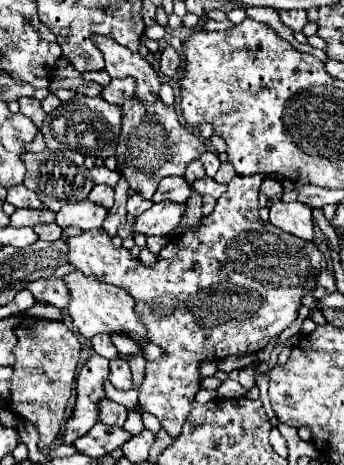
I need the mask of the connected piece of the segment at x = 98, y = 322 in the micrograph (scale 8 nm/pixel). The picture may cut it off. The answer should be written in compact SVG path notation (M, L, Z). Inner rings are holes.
M67 273L63 277L67 289L69 289L69 295L71 295L71 301L69 301L69 315L73 319L73 325L75 329L91 339L93 335L97 333L107 333L107 335L113 335L121 329L133 333L137 339L141 339L141 345L147 343L147 337L145 337L145 327L139 319L139 315L135 313L135 301L119 287L113 287L113 285L107 285L103 281L99 281L97 277L87 277L83 273Z

